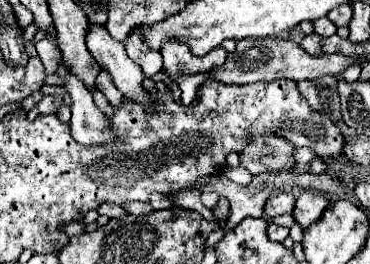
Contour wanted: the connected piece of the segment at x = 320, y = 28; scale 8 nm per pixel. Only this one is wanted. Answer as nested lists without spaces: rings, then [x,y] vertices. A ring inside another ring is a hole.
[[[327,17],[317,19],[317,21],[313,23],[313,27],[315,27],[315,33],[321,35],[321,37],[329,37],[329,35],[333,35],[333,33],[337,31],[337,27],[335,27]]]

